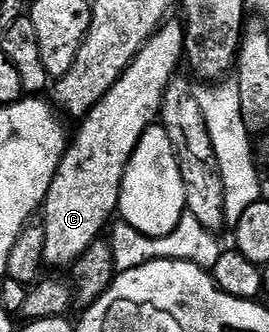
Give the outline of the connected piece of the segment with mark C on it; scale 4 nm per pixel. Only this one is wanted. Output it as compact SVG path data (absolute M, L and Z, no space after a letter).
M179 20L164 22L157 33L147 41L145 48L141 48L141 52L137 52L137 56L131 61L129 68L125 68L125 72L119 77L117 84L113 84L113 88L109 88L109 92L78 123L79 131L76 134L74 131L73 137L68 141L67 151L63 153L61 164L53 176L53 184L41 207L41 221L45 228L43 260L48 267L70 267L94 242L100 241L102 234L99 233L103 229L104 233L108 229L109 223L116 217L127 165L141 136L145 136L149 127L156 125L159 109L165 96L165 88L169 88L169 84L180 73L179 65L181 67L184 65L184 44L183 22Z

